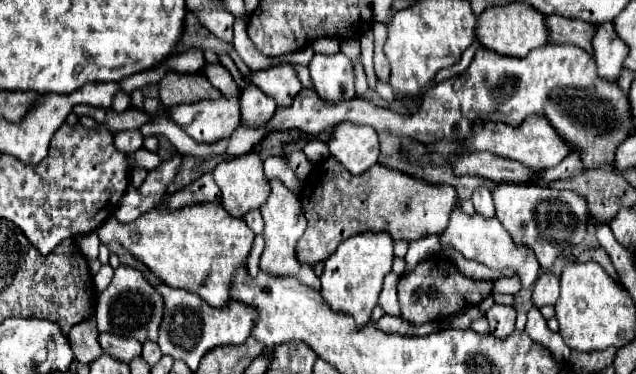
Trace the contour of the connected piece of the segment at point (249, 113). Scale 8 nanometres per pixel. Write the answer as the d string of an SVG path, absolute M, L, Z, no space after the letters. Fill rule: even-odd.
M250 84L242 90L240 104L242 104L242 124L250 126L266 124L276 112L276 102L270 96L266 96L256 84Z

